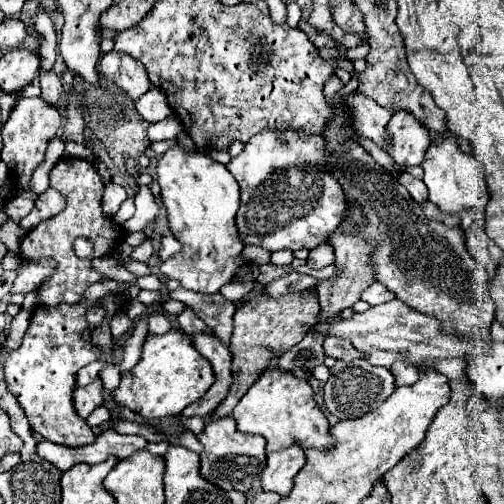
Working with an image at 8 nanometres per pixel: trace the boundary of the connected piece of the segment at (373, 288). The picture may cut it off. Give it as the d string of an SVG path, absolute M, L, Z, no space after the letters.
M379 282L371 284L371 286L361 294L361 300L365 300L365 302L371 304L371 306L377 306L377 304L389 302L389 300L393 300L393 298L395 298L395 296L393 296L383 284L379 284Z

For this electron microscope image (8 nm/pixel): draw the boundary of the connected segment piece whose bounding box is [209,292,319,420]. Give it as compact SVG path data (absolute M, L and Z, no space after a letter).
M255 292L251 294L249 302L245 302L241 308L237 308L233 316L233 334L229 350L233 354L233 384L227 392L227 398L215 408L209 420L219 420L231 414L235 404L241 400L241 396L249 390L251 384L259 380L259 376L271 366L273 358L281 356L289 348L293 348L311 326L315 326L319 318L319 302L317 294L289 294L283 298L271 298L267 294Z

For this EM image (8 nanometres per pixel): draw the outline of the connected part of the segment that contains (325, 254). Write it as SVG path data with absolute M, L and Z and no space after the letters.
M321 244L319 248L311 250L309 258L307 258L307 266L313 270L321 270L333 262L335 262L335 254L331 250L331 244Z

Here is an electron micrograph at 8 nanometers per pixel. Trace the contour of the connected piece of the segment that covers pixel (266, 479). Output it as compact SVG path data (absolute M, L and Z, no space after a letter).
M289 446L281 452L267 454L267 466L261 472L261 488L277 492L285 498L293 488L295 474L305 466L305 452L301 446Z

